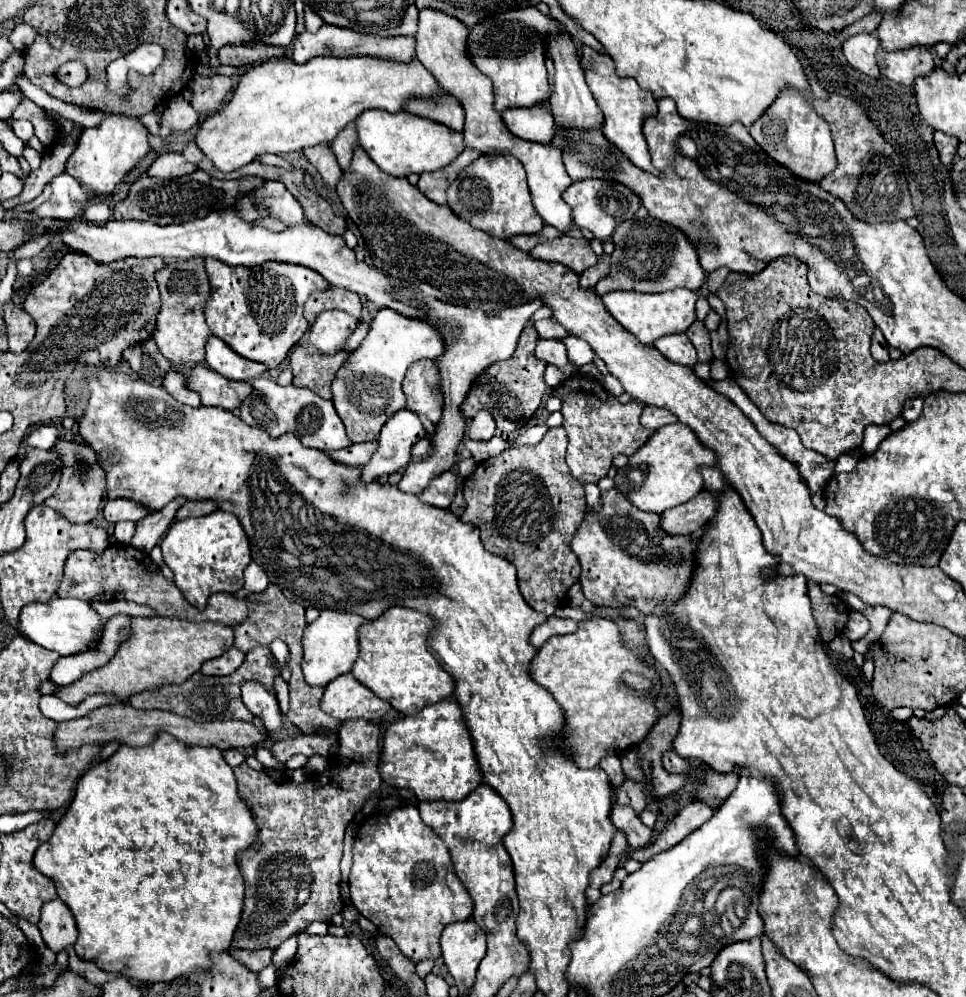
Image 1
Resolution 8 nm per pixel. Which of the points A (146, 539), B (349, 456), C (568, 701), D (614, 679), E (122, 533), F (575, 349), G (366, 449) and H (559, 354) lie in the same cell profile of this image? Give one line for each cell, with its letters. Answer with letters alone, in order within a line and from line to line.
A
B G
C D
E
F
H

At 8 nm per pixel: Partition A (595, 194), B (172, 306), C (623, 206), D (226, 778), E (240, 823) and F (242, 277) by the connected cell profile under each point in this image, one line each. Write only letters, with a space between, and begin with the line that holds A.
A C
B
D E
F

